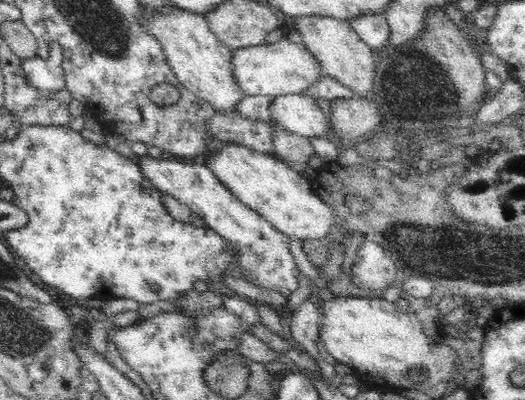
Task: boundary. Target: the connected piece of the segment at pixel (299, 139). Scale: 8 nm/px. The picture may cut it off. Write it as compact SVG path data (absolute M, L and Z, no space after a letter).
M283 129L272 132L273 154L287 164L308 164L309 157L316 154L306 136L293 134Z

